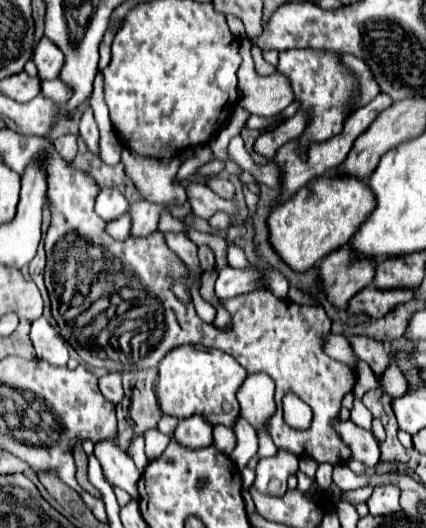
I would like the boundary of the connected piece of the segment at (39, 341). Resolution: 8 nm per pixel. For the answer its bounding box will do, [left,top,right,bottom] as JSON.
[29,318,68,366]

